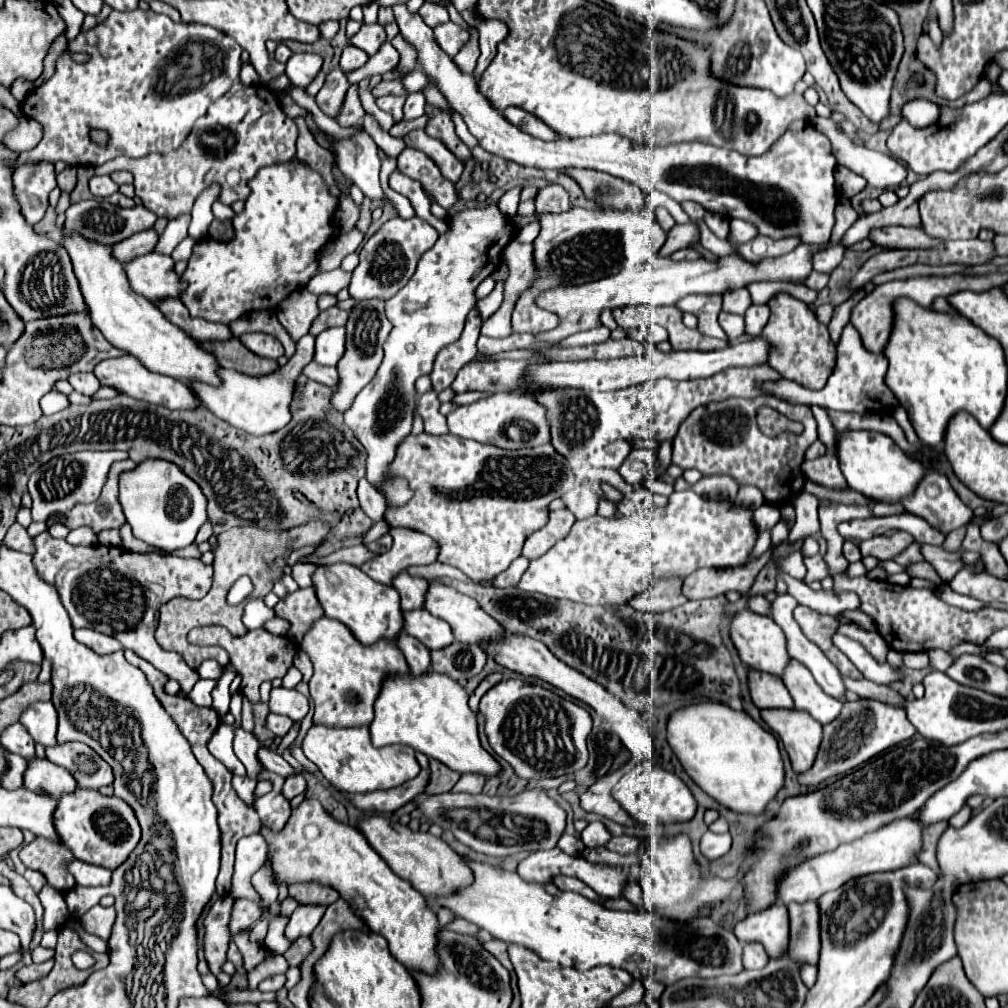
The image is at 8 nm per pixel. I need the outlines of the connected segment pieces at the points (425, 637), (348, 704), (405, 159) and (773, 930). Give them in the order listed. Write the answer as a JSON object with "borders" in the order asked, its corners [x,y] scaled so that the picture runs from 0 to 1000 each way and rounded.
{"borders":[[[[409,605],[401,607],[401,625],[417,635],[423,643],[433,645],[446,641],[452,633],[448,629],[448,623],[444,617],[429,611],[425,605]]],[[[323,611],[313,615],[304,627],[300,645],[312,659],[312,671],[306,681],[313,700],[312,718],[315,720],[365,720],[371,714],[371,696],[381,675],[407,669],[407,663],[391,637],[377,635],[369,641],[359,641],[339,617]]],[[[401,147],[395,155],[395,169],[411,179],[415,179],[423,190],[437,204],[450,204],[454,200],[452,183],[437,173],[437,167],[427,155],[413,147]]],[[[770,895],[760,903],[746,905],[732,913],[728,927],[734,935],[756,935],[762,948],[772,948],[782,938],[782,905]]]]}

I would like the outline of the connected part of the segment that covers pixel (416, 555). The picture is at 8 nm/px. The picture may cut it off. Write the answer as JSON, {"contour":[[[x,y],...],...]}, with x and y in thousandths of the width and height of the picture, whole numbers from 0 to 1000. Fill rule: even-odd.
{"contour":[[[387,524],[387,530],[391,534],[391,542],[383,550],[357,562],[357,565],[369,575],[389,581],[389,575],[397,565],[405,562],[425,561],[434,556],[435,540],[431,540],[427,532],[403,524]]]}

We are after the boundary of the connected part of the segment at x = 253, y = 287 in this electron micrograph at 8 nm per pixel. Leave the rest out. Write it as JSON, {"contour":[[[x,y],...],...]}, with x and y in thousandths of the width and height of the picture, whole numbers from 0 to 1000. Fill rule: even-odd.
{"contour":[[[292,159],[264,165],[256,169],[246,185],[248,194],[244,198],[244,206],[230,218],[234,234],[228,240],[216,240],[210,236],[194,240],[187,258],[187,266],[181,272],[181,278],[187,280],[187,286],[181,292],[181,300],[185,302],[188,312],[208,319],[226,321],[248,308],[272,308],[278,298],[282,298],[294,286],[304,284],[306,278],[313,272],[313,250],[329,234],[329,212],[335,198],[325,192],[319,175],[312,171],[306,163]]]}

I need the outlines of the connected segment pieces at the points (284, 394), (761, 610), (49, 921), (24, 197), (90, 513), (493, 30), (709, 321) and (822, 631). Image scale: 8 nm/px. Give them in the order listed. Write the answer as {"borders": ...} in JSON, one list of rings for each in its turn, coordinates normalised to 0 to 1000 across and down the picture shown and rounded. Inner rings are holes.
{"borders":[[[[304,331],[296,337],[294,351],[286,357],[284,363],[280,363],[272,371],[252,375],[252,373],[244,373],[244,371],[220,365],[218,367],[218,373],[220,373],[218,383],[206,383],[206,381],[194,379],[194,381],[190,381],[190,387],[196,393],[196,397],[212,413],[224,417],[232,425],[242,427],[244,431],[250,431],[250,433],[270,431],[288,419],[288,415],[290,415],[288,399],[290,399],[290,387],[292,387],[290,379],[294,379],[294,375],[300,371],[300,365],[310,359],[310,353],[312,353],[312,333]]],[[[746,591],[746,593],[742,595],[742,601],[744,601],[746,607],[756,609],[756,611],[762,611],[762,609],[764,609],[764,601],[766,601],[766,597],[760,595],[758,591]]],[[[44,877],[42,883],[38,885],[38,891],[40,891],[42,899],[44,899],[44,923],[60,921],[69,909],[62,885],[52,881],[50,877]]],[[[50,161],[26,163],[12,173],[14,196],[26,216],[26,222],[34,224],[42,218],[48,206],[48,192],[56,187],[56,173]]],[[[129,454],[113,458],[113,462],[109,462],[105,482],[101,484],[101,490],[93,500],[85,500],[81,506],[67,508],[67,516],[50,516],[48,522],[54,518],[62,518],[67,524],[89,522],[93,528],[99,528],[103,524],[119,524],[125,516],[117,500],[117,470],[123,466],[131,466],[133,462],[135,458]]],[[[478,20],[478,24],[474,26],[474,32],[476,32],[476,52],[478,54],[474,58],[470,75],[476,75],[486,63],[486,60],[492,56],[494,42],[502,40],[504,36],[504,26],[502,22],[496,22],[496,20]]],[[[681,294],[671,302],[679,310],[692,313],[692,327],[700,333],[710,333],[712,312],[716,306],[716,294]]],[[[792,601],[788,605],[788,613],[794,619],[796,627],[831,661],[831,665],[843,673],[855,673],[855,669],[845,669],[845,657],[841,653],[833,653],[831,643],[825,639],[825,629],[829,629],[831,617],[827,611],[817,611],[808,607],[806,603]]]]}

